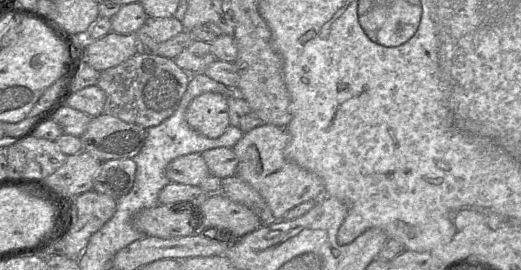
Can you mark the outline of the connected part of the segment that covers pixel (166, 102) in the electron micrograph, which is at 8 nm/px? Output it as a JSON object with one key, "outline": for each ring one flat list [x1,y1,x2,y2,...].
{"outline":[[139,51,121,64,100,73,97,85,105,94,103,113,117,117,128,123,137,124,145,129,159,125,174,113,190,80,190,74,178,67,173,59,145,51]]}

